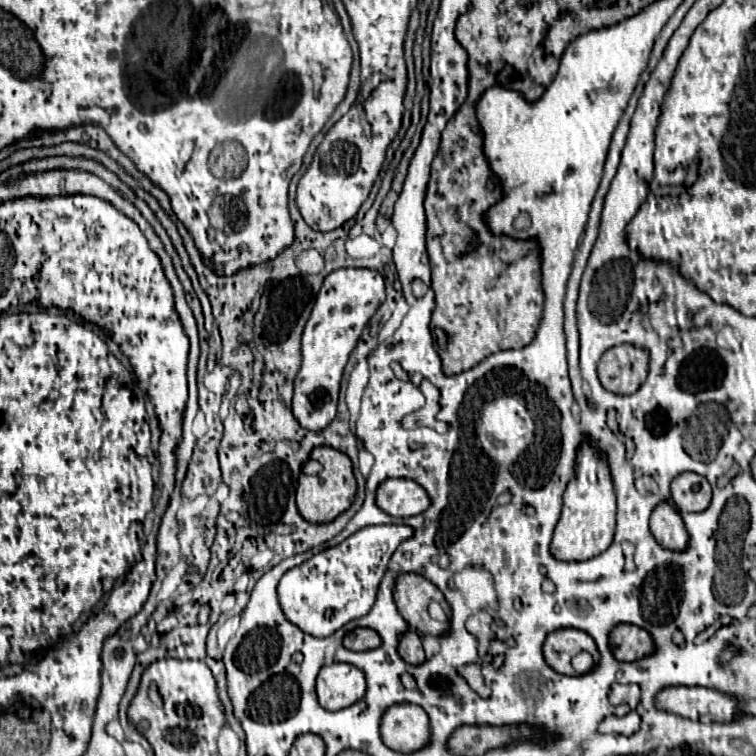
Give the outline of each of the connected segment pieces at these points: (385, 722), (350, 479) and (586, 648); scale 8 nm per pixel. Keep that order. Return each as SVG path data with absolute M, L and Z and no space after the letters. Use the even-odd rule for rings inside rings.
M393 704L381 716L381 738L387 748L415 752L429 742L429 718L417 704Z
M327 446L315 448L311 452L311 458L317 460L323 466L323 470L315 476L307 476L307 474L299 476L297 510L307 522L327 524L327 522L333 522L341 512L345 512L353 504L355 490L357 490L355 476L353 476L353 466L351 466L351 460L343 452L339 452L335 448L327 448Z
M577 628L555 630L545 638L545 644L543 644L545 662L555 672L567 674L567 676L575 676L575 670L571 668L571 658L579 652L589 652L595 662L599 660L599 652L593 638Z

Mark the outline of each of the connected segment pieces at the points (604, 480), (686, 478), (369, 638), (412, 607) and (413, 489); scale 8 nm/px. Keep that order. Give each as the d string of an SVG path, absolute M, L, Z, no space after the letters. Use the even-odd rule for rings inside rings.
M583 444L577 452L575 478L569 482L563 496L561 518L551 540L551 554L563 562L581 562L605 552L615 534L615 492L605 460L595 448Z
M683 472L671 482L671 498L679 512L703 512L711 502L711 486L707 478Z
M355 628L351 630L349 634L345 634L343 638L343 646L347 650L353 650L353 652L363 652L363 650L373 650L381 644L381 638L375 630L371 628Z
M411 572L399 574L393 588L393 598L399 614L409 624L411 630L431 636L441 636L443 632L447 632L449 622L437 622L427 612L427 604L431 600L437 600L443 606L445 614L449 614L449 606L441 590L435 584L431 584L427 578Z
M385 480L377 488L377 506L391 516L407 518L425 512L429 508L429 496L413 480Z

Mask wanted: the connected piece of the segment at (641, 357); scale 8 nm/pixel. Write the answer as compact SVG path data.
M631 344L609 348L597 364L599 382L613 394L633 394L645 382L647 370L649 354Z

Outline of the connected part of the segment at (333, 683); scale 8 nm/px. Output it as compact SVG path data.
M337 662L321 668L317 676L317 698L325 710L335 712L361 700L365 686L365 676L357 666Z

